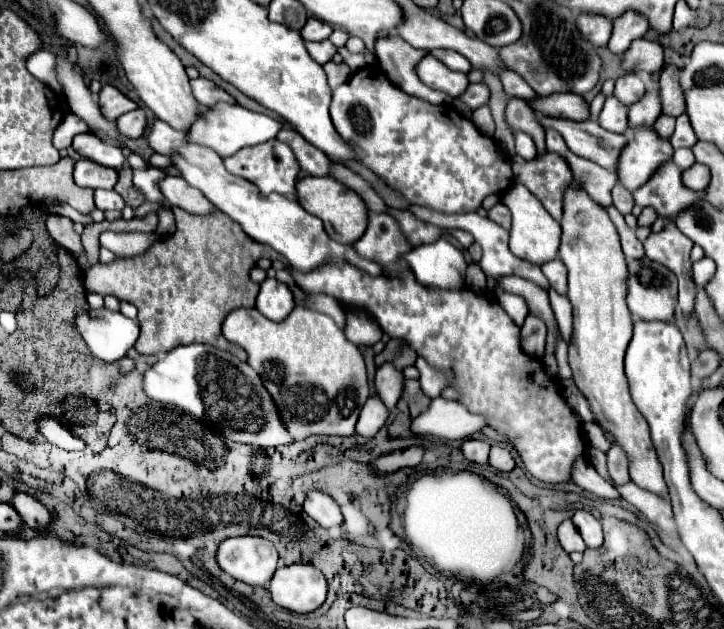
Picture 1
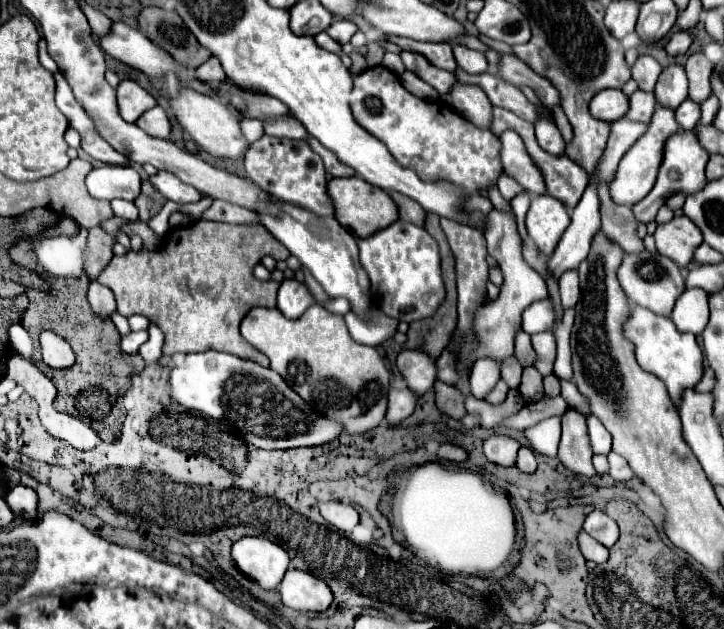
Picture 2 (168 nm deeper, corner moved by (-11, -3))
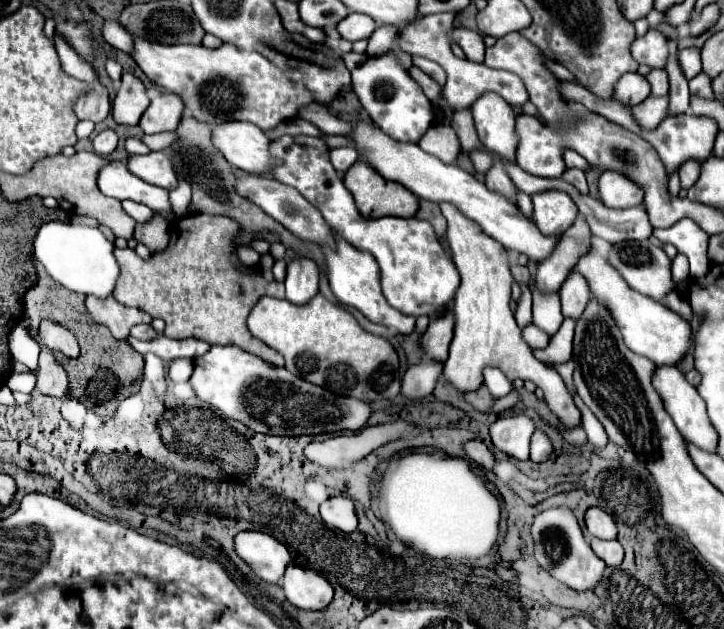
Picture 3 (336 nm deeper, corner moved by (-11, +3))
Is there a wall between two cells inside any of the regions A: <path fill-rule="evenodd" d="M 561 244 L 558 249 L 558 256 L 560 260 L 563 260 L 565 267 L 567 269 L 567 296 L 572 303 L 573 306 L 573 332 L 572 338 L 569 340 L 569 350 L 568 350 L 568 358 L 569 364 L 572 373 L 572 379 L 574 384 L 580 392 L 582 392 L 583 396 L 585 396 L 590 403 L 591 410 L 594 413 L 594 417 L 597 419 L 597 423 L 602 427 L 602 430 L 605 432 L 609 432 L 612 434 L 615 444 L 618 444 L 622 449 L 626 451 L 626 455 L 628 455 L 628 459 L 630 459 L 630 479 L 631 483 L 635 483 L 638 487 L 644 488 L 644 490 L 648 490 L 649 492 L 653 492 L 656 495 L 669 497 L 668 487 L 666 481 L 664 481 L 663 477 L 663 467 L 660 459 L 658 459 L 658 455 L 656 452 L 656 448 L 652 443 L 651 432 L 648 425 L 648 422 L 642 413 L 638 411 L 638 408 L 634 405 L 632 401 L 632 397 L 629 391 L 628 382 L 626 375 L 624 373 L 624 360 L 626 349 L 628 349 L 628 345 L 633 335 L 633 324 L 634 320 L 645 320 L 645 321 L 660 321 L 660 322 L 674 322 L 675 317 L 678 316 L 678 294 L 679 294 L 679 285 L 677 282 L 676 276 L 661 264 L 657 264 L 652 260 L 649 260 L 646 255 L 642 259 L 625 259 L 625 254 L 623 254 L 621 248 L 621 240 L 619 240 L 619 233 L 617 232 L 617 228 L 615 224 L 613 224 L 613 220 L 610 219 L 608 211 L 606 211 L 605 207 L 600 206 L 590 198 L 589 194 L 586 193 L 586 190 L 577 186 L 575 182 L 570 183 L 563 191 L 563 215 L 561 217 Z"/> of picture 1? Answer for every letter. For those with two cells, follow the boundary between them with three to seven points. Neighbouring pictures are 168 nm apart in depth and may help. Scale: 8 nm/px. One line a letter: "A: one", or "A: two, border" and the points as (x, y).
A: two, border (628, 260), (626, 262), (626, 302), (629, 312), (634, 319)

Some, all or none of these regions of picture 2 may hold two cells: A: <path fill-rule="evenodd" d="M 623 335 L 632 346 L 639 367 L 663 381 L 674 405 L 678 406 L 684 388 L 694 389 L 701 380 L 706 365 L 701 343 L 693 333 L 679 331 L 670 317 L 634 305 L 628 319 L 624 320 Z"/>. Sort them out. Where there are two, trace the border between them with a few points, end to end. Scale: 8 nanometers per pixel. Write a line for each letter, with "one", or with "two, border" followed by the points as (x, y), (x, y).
A: one

